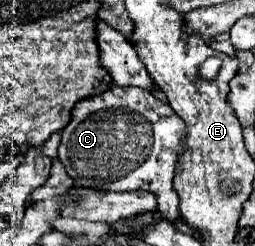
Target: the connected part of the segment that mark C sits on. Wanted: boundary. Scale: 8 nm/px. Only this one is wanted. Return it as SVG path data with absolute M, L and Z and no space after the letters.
M112 86L104 94L80 100L72 110L72 120L64 128L62 144L58 150L58 158L64 164L66 172L74 180L76 186L104 190L104 192L134 192L134 190L148 190L156 194L158 210L164 214L164 220L174 222L180 216L180 198L176 190L172 190L174 176L180 174L180 158L184 154L184 122L164 106L158 98L152 96L150 90L132 88L132 86Z

